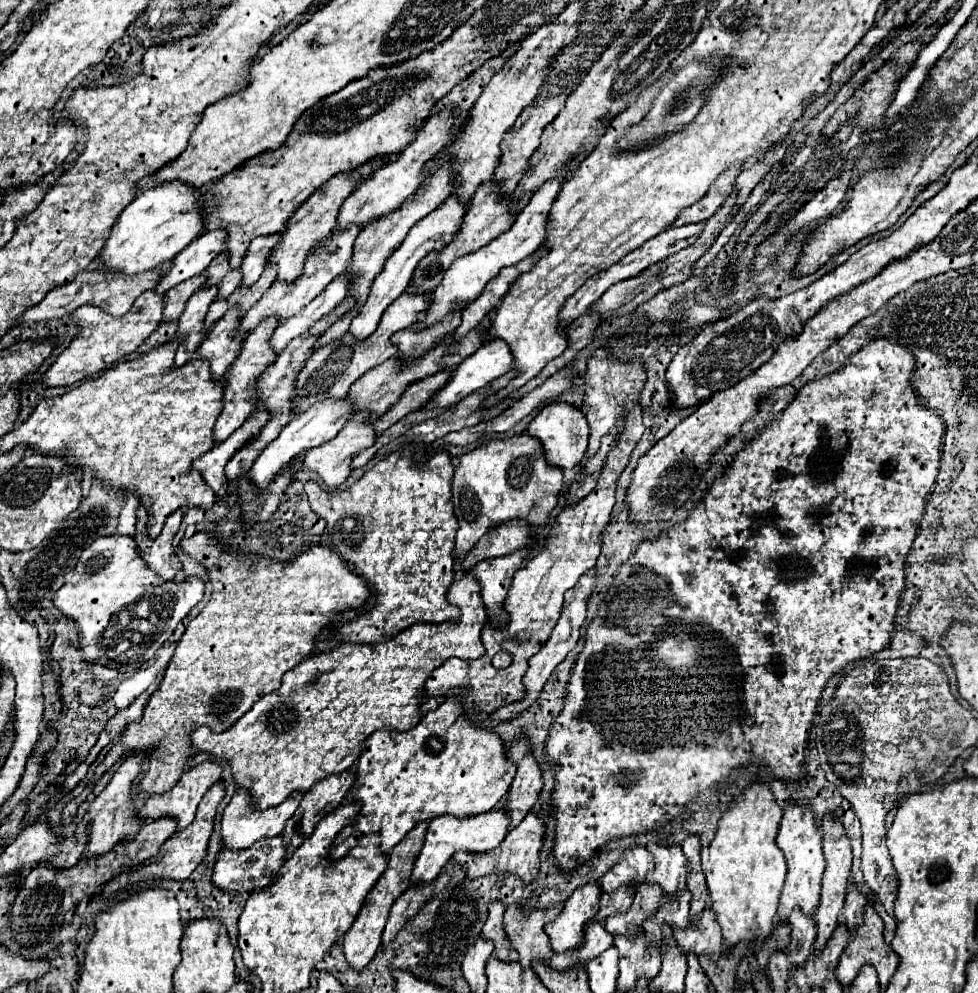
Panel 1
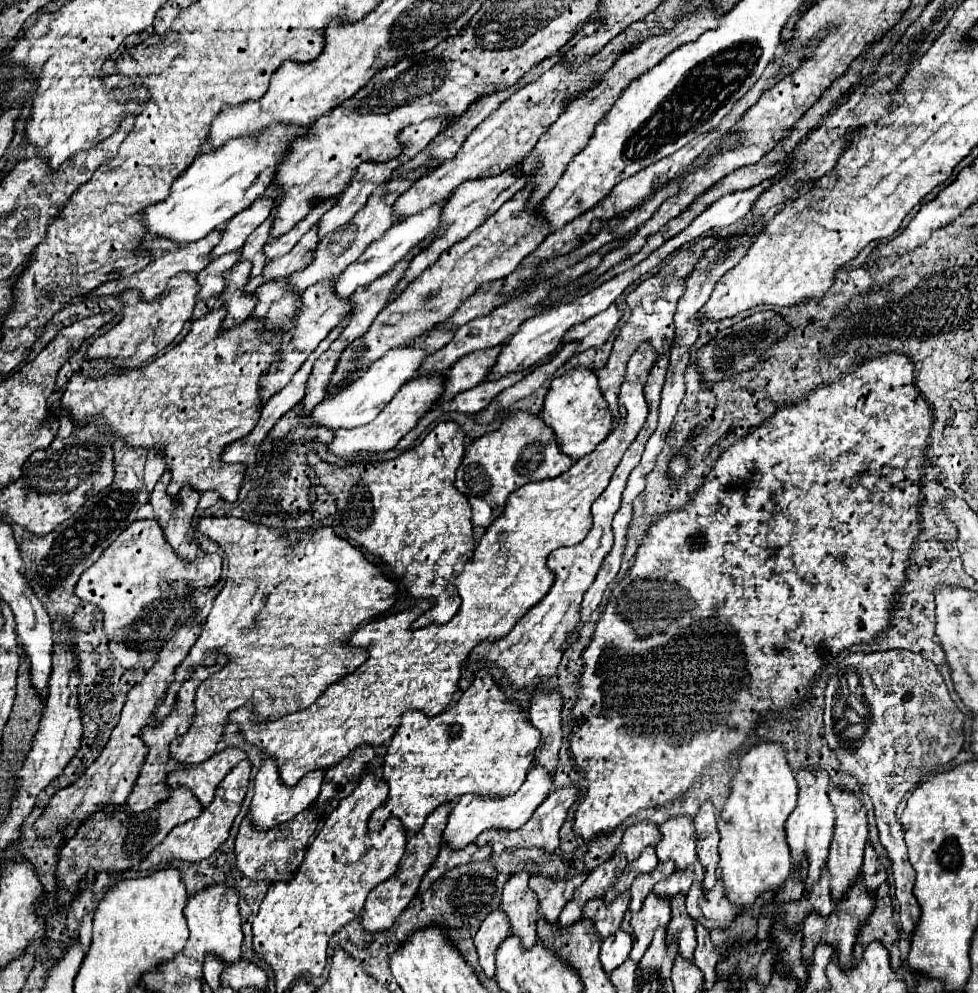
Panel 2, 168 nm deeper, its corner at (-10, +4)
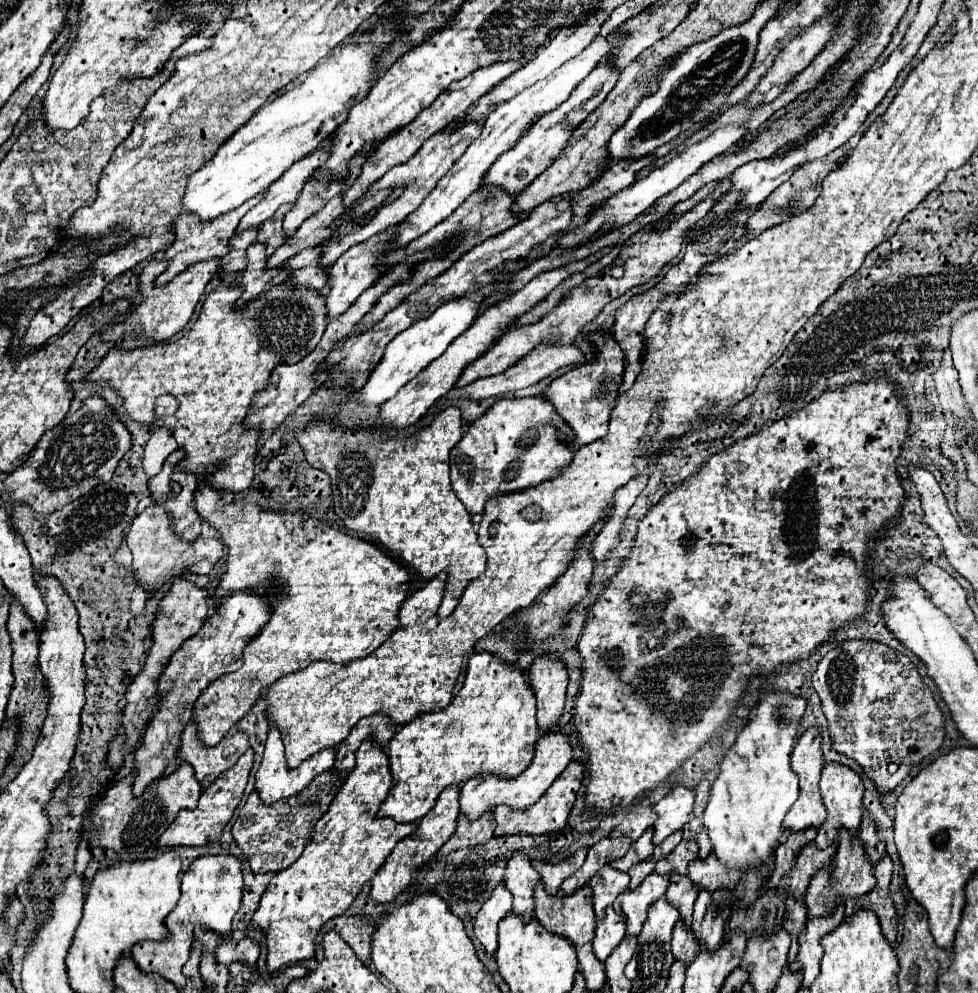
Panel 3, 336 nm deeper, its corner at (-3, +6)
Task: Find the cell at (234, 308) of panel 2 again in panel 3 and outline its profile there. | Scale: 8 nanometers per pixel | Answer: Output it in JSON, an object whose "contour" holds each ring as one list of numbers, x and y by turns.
{"contour":[[253,244,251,248,247,248,247,268,239,274,237,278,237,286,243,288,241,298,237,300,235,308,249,304,251,300,255,300,261,294,267,294,271,290,271,286,281,284,285,274,279,272,277,268,267,270,267,256,265,256,265,246,263,244]]}

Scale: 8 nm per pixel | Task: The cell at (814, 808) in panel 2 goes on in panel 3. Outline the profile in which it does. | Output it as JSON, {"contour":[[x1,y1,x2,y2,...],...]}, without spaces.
{"contour":[[809,728,801,734,801,738,797,740,793,754,791,754,791,768,793,772,799,776,799,798,795,800,795,804,791,806,791,810,787,812,785,820,783,820,783,828,789,832,801,832,807,828,821,828,827,810,821,802,821,794,819,794,819,776,823,770,823,754,821,754,821,734,817,728]]}

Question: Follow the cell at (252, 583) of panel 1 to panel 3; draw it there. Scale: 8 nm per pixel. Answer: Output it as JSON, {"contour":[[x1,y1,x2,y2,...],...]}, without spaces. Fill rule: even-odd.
{"contour":[[207,484,195,492,195,510,219,532,221,542,227,546,227,572,215,590,215,600,221,602,233,592,255,592,269,598,271,604,269,622,243,650,243,666,237,672,229,672,223,678,213,680,193,706,197,736,211,748,219,744,221,738,245,716,259,698,261,690,281,676,303,670,317,660,349,664,365,658,371,650,383,644,383,640,387,640,399,624,397,614,407,596,409,572,377,546,361,538,341,534,313,518,305,520,303,516,279,516,255,504,223,504,219,490,213,490],[277,578,283,582,281,590,273,586,273,580]]}

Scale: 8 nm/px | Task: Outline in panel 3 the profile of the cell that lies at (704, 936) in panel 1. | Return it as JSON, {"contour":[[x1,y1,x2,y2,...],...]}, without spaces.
{"contour":[[711,852,707,860,695,860,689,864,689,878,699,890,709,890,711,894,717,890,727,890,727,886,735,886,739,878,739,870,727,870,721,866,717,856]]}

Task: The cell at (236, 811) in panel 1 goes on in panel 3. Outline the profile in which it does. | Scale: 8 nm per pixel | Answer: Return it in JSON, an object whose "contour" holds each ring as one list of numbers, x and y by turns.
{"contour":[[277,728,269,730,269,738,265,742,265,754,261,760,261,766,257,770,257,782,255,782,255,790,261,796,261,800,269,806,271,802,279,802,281,798,289,798,289,796,297,796,303,788,307,788,307,784,311,784,311,780,315,776,319,776,321,772,327,772,329,768,333,768,333,760,335,760,335,750,329,748,325,752,317,752,315,756,311,756,311,760,305,760,299,768,289,770,287,762,285,762,285,754,283,754,283,742,281,742,281,734]]}

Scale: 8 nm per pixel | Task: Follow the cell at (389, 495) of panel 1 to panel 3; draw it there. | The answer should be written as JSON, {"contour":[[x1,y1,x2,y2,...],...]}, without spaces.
{"contour":[[445,408,435,416,435,420,427,428,407,438,383,440,383,436,379,434,333,428,325,422,311,422,305,430,295,434,305,452,307,462,313,468,323,470,331,478,335,514,343,520,345,528,361,532,365,538,379,544,389,554,399,554,399,562,413,568,423,578,433,578,439,572,451,572,443,602,437,610,439,618,447,618,455,610,467,582,477,578,485,570,487,562,485,550,477,542,477,532,473,530,471,516,451,490,449,452,461,440,461,426,463,420,459,410]]}

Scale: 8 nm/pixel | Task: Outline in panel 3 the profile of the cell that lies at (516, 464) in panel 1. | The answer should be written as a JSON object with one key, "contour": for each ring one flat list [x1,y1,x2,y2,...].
{"contour":[[541,396,497,400,451,450,451,486,457,498,475,516,483,514,489,498,525,490,559,476,573,460,573,448,567,448,559,438,563,434,569,434,569,426]]}

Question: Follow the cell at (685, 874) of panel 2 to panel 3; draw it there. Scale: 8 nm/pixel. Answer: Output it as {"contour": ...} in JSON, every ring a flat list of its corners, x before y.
{"contour":[[681,842,665,860,659,860,655,866,657,874,687,874,687,864,697,858,697,846,693,842]]}

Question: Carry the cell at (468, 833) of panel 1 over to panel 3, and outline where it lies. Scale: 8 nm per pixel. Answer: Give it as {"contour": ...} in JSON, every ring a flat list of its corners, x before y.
{"contour":[[555,726,553,732,549,732,543,738,539,738,537,748,535,748,533,762,515,780,503,780,503,778,497,778,497,776,485,776,485,778,471,778,471,780,467,780,461,786,461,790,459,790,461,814,469,822,473,822,473,820,479,820,487,810,491,810,491,808,495,808,499,804,507,804,513,810,529,808,531,804,535,804,535,800,539,800,543,796,543,792,547,792,547,788,567,768,569,762,571,762,571,746,569,746,569,740,565,736,561,736,559,734,559,728]]}

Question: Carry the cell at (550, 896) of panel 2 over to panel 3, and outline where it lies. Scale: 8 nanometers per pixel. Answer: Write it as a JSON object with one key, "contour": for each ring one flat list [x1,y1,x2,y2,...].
{"contour":[[583,848,583,850,577,850,571,858,563,860,561,864,547,864,549,862,532,861,532,867,534,868,535,866,535,870,539,870,541,882,543,882,545,892,547,892,549,896,555,896,555,894,559,892,563,880,581,868,581,864,585,862,585,854,587,854,585,848]]}

